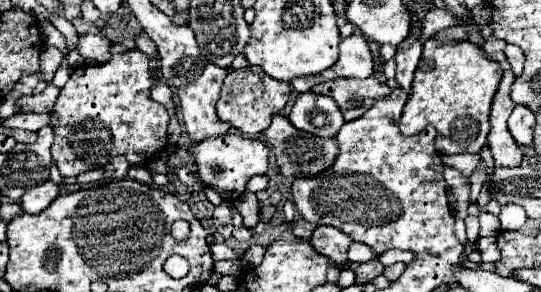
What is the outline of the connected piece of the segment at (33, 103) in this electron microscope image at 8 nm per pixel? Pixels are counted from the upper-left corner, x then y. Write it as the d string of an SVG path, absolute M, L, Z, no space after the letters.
M48 84L44 88L44 92L40 94L28 94L28 96L20 96L16 100L16 108L22 112L52 112L56 98L58 98L58 88L54 84Z

